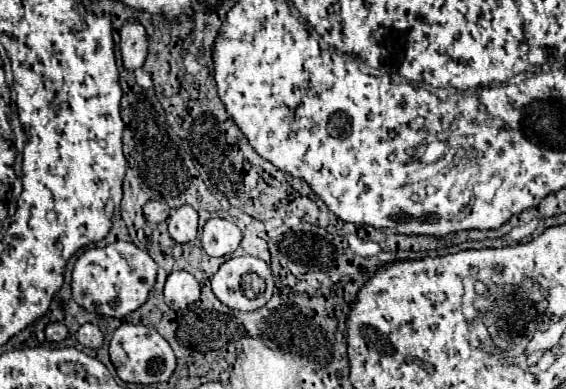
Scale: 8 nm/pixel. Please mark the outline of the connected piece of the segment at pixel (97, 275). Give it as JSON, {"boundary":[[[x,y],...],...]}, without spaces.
{"boundary":[[[116,241],[106,247],[94,247],[84,251],[72,271],[72,297],[90,313],[106,317],[124,317],[136,311],[146,299],[156,281],[154,259],[132,243]]]}

